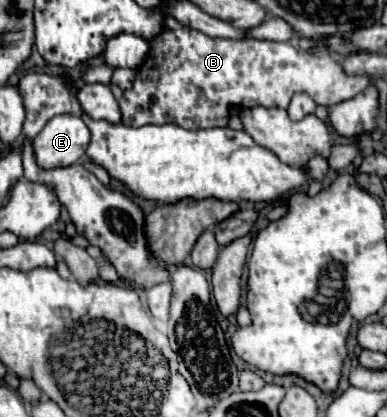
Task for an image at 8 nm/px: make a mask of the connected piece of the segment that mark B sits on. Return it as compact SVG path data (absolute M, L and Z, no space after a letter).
M173 16L163 18L163 32L149 42L149 54L137 68L133 88L119 100L125 126L173 122L187 130L227 128L229 110L235 108L287 108L295 92L307 92L317 104L333 106L349 100L369 86L369 76L347 74L335 54L299 52L293 40L225 40L179 24Z

